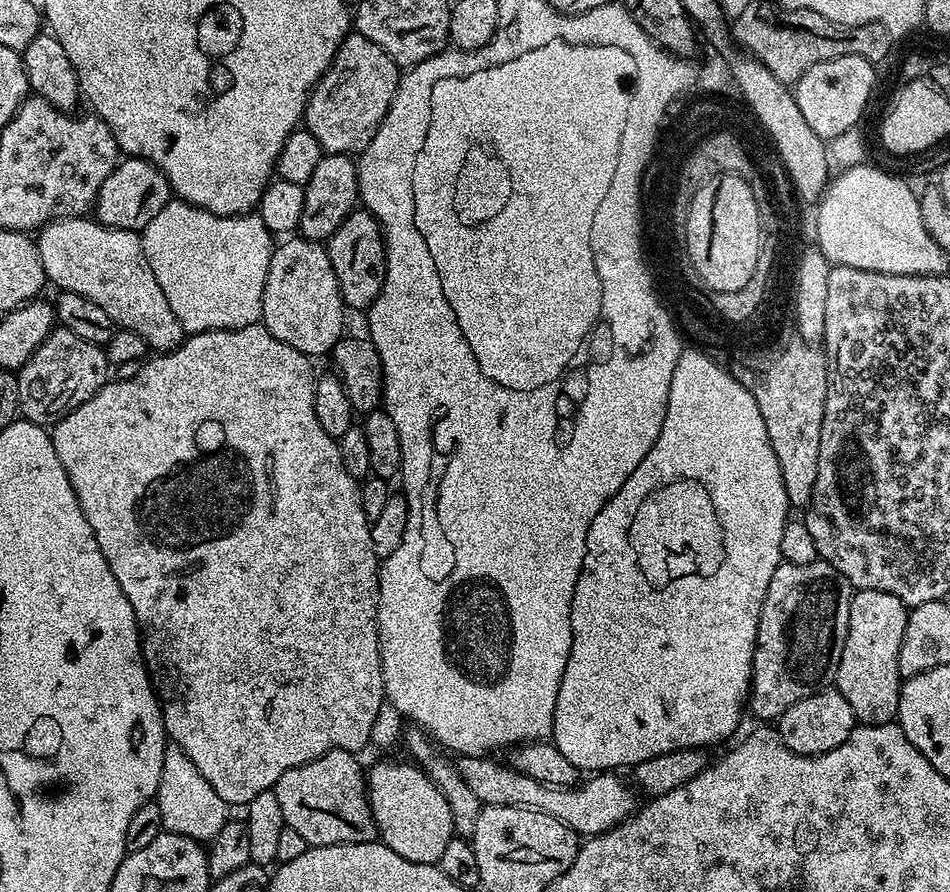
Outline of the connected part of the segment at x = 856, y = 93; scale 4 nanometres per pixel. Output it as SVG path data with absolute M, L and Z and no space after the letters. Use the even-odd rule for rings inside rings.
M861 56L830 58L826 62L818 62L818 66L810 66L810 70L806 70L806 74L802 74L802 78L794 85L798 110L802 110L802 118L806 118L810 130L814 130L814 134L818 134L821 140L830 142L838 134L857 127L861 123L859 120L864 116L864 107L872 96L872 87L876 84L876 72L878 72L877 65L871 64Z

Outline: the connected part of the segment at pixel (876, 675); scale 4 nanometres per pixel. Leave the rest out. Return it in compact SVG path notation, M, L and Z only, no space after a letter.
M865 588L853 591L850 622L834 687L842 694L842 698L846 698L846 702L850 702L850 710L854 710L861 725L891 724L897 719L902 683L898 654L908 614L909 609L898 598L894 598L894 594Z

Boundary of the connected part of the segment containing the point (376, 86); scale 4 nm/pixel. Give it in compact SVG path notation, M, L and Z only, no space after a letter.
M353 31L344 37L334 54L332 64L324 77L316 83L304 108L303 127L318 138L325 153L334 156L351 156L364 152L378 134L378 126L386 118L400 85L402 72L390 54L382 50L361 32Z

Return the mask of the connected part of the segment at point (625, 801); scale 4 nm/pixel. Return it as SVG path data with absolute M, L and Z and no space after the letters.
M460 756L458 763L462 778L466 778L466 786L478 794L481 805L502 806L503 808L532 808L542 814L550 814L550 818L558 818L570 830L574 830L581 838L597 836L609 832L623 820L637 811L638 803L632 797L633 789L623 784L616 774L592 774L588 780L577 783L570 788L551 788L542 782L534 782L534 778L526 778L526 774L515 772L507 763L500 764L496 758L478 756Z

